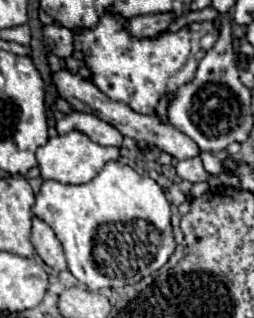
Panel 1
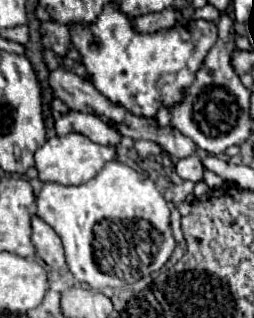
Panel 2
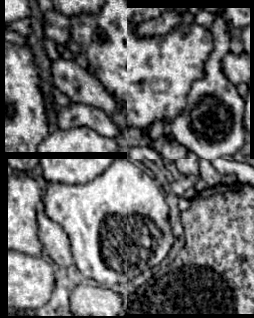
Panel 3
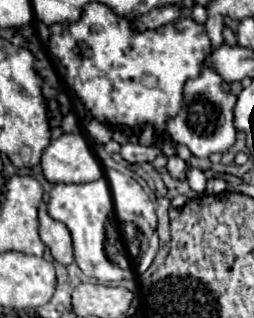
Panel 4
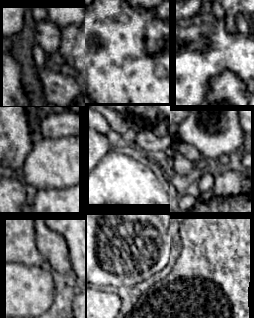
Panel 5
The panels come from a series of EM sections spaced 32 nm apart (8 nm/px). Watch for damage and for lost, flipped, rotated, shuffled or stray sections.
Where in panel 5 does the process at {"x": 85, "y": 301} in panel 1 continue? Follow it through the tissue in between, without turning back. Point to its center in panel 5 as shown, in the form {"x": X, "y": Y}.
{"x": 102, "y": 308}

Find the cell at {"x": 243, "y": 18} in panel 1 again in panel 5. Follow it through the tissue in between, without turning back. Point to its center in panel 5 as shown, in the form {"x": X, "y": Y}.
{"x": 236, "y": 0}

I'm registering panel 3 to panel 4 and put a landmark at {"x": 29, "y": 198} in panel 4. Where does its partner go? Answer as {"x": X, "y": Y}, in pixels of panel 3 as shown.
{"x": 27, "y": 199}

